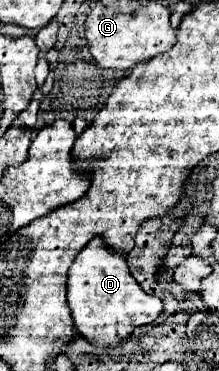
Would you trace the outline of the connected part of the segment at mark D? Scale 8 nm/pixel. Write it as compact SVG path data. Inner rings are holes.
M94 237L76 255L68 271L68 305L78 333L96 345L116 345L126 339L134 327L148 325L162 313L162 299L142 291L124 255L108 247L102 237Z

